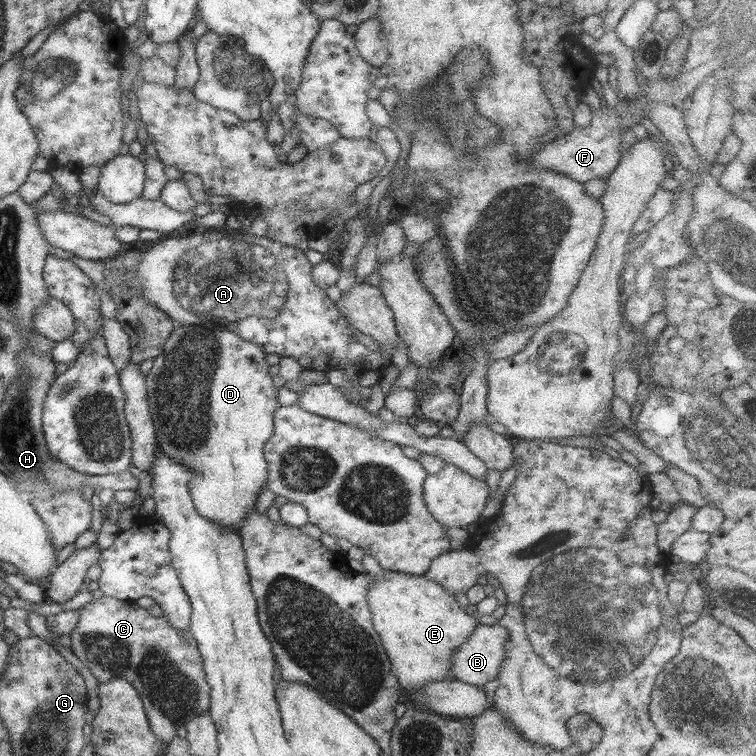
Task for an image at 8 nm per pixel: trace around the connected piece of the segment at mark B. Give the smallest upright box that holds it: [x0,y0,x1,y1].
[451,625,510,688]

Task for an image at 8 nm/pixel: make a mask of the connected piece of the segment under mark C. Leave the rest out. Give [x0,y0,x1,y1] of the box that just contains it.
[71,596,210,746]

